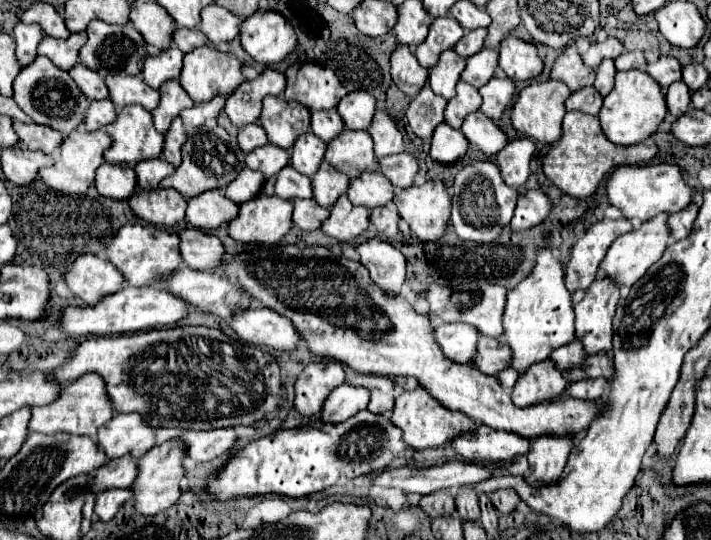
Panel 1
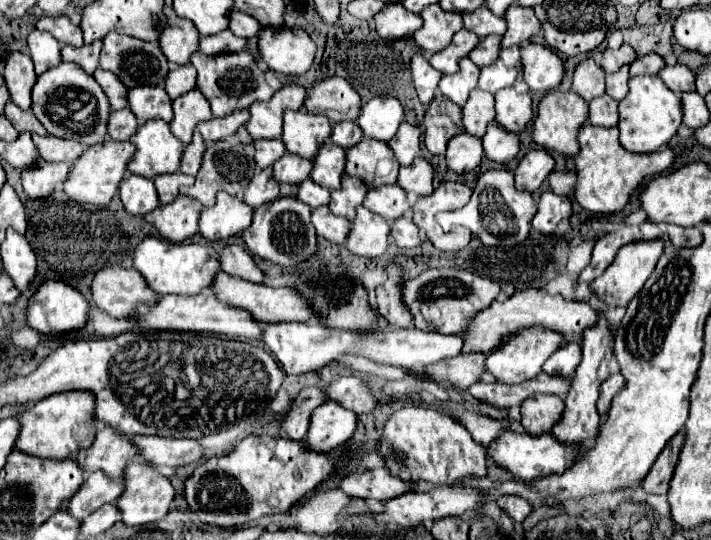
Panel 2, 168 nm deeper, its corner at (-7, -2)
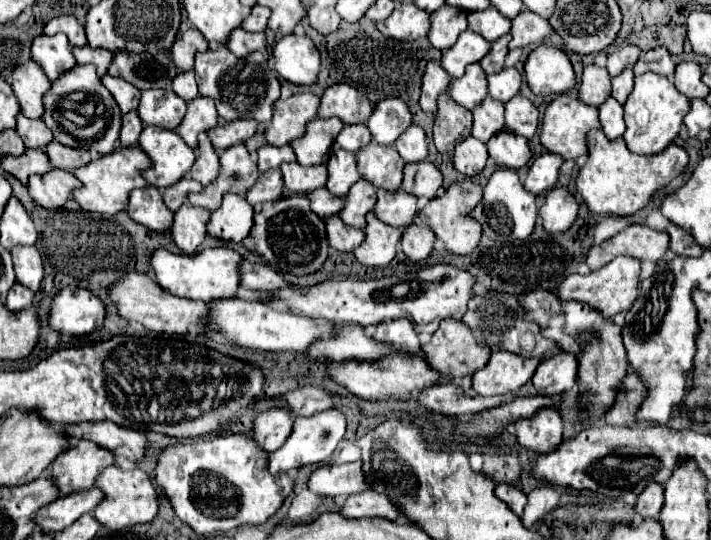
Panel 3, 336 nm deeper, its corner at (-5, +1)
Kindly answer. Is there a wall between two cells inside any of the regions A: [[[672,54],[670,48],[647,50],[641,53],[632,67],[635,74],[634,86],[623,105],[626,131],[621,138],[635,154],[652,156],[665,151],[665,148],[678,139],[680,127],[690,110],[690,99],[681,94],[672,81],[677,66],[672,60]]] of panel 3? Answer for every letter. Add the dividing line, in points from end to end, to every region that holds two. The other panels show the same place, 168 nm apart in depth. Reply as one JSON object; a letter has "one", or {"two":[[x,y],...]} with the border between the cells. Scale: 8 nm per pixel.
{"A":{"two":[[635,76],[645,71],[653,71],[671,78]]}}

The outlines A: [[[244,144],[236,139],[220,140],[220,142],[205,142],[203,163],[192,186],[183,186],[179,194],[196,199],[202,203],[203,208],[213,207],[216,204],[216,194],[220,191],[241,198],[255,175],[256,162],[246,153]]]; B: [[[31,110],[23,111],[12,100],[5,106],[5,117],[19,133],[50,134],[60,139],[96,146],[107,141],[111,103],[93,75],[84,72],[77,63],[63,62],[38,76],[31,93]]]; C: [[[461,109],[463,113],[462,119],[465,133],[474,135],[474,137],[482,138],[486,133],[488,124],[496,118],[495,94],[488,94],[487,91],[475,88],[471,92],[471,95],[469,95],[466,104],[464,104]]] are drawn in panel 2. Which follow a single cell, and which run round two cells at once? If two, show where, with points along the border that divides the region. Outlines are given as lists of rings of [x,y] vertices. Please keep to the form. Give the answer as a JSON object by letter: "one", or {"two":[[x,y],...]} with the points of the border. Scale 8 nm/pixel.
{"A":"one","B":{"two":[[31,110],[39,122],[47,133]]},"C":"one"}

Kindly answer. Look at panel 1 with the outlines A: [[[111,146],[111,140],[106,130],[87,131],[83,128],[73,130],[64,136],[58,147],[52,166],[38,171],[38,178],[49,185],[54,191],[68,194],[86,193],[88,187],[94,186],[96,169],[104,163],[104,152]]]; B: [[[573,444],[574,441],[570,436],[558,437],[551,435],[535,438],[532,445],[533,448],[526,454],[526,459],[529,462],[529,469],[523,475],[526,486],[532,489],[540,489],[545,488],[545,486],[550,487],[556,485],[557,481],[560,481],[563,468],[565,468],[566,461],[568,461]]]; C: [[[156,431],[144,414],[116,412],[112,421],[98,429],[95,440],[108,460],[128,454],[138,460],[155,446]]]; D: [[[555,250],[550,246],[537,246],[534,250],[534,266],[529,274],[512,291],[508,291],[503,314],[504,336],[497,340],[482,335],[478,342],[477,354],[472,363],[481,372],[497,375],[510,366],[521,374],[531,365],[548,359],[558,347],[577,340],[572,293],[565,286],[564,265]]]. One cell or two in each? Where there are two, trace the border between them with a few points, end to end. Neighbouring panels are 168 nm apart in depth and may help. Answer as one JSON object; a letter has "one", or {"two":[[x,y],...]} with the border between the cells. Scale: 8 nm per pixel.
{"A":"one","B":"one","C":"one","D":{"two":[[500,339],[509,347],[511,352],[510,365]]}}

